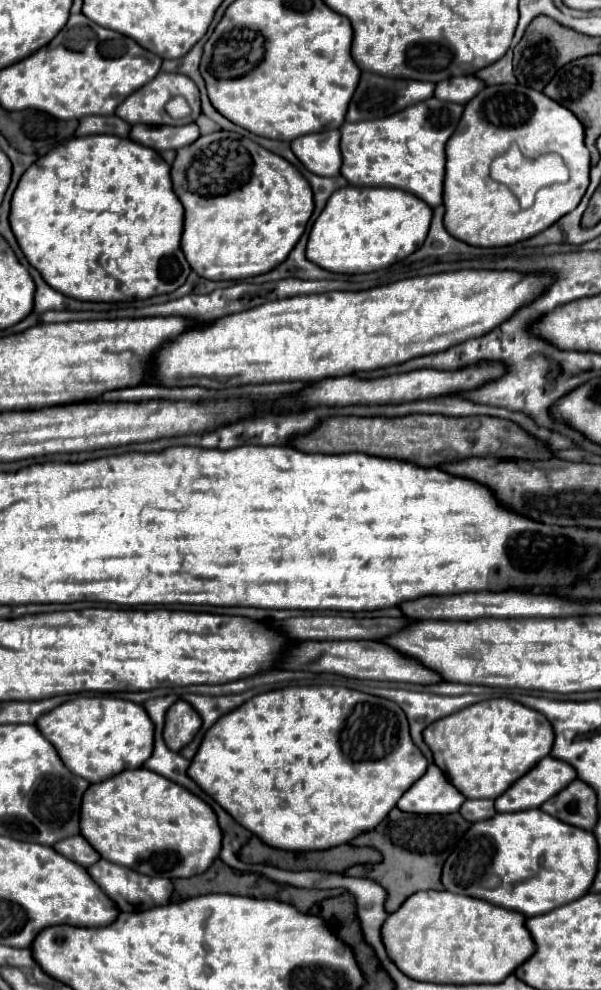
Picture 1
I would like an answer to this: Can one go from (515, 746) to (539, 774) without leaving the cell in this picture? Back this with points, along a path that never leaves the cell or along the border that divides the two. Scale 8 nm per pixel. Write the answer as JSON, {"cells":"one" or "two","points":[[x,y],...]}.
{"cells":"two","points":[[494,800],[502,795],[510,785],[518,782],[518,779],[526,775],[534,765],[538,764],[540,759],[549,756]]}

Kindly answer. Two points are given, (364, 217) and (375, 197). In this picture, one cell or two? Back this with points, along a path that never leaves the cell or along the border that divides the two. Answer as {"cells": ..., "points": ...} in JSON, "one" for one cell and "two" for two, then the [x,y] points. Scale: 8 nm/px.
{"cells":"one","points":[[374,214]]}

